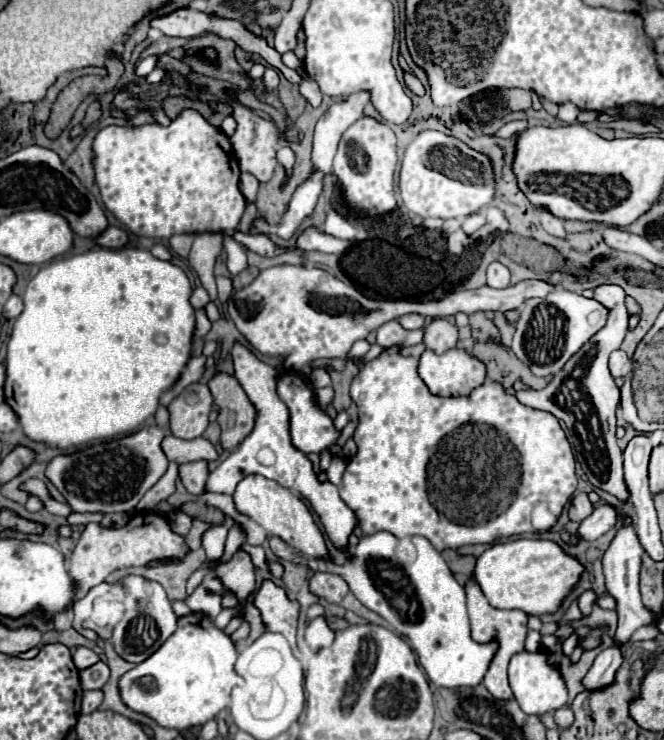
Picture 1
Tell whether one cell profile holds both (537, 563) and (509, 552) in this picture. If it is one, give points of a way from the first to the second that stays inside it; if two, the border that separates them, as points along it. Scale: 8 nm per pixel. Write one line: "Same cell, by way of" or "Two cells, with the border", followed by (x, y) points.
Same cell, by way of (521, 572), (506, 554)

